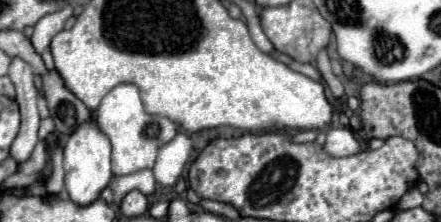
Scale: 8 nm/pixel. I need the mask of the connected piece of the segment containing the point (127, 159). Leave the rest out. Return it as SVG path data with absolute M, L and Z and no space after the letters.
M131 84L115 86L103 98L101 106L95 110L95 122L113 146L111 158L113 158L113 174L115 176L153 168L159 148L167 142L171 142L177 134L177 126L171 120L167 120L163 116L145 114L141 98L139 98L139 90L137 90L137 86L131 86Z

